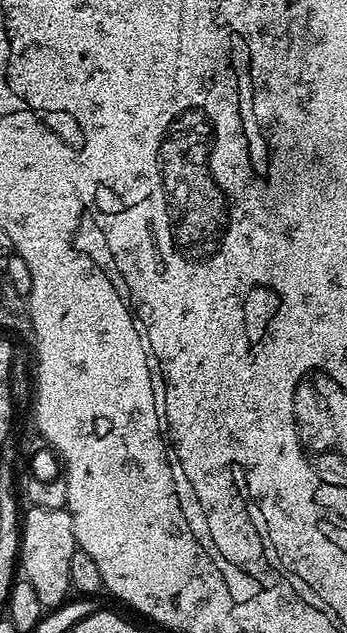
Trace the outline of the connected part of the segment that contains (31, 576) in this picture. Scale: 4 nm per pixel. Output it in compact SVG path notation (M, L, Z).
M31 507L28 512L21 519L22 539L18 566L21 568L22 578L33 585L41 605L45 609L58 607L72 594L69 561L73 561L73 553L77 548L71 514L65 509L58 511L44 507Z

